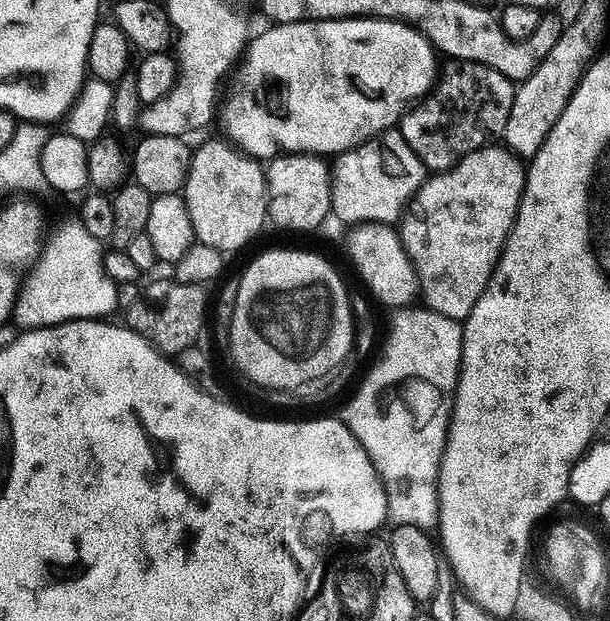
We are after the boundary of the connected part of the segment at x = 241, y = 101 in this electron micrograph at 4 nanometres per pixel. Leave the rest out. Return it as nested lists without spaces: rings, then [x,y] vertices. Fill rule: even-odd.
[[[354,16],[283,22],[270,27],[248,43],[243,55],[246,66],[240,67],[241,87],[229,106],[228,137],[258,160],[272,160],[279,152],[340,156],[394,129],[410,107],[434,89],[438,58],[435,47],[420,30],[400,20]]]

